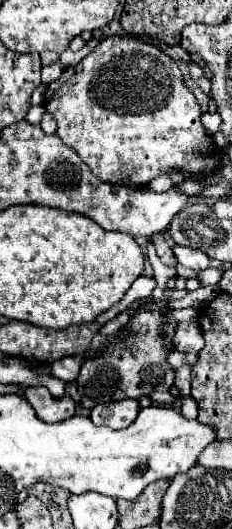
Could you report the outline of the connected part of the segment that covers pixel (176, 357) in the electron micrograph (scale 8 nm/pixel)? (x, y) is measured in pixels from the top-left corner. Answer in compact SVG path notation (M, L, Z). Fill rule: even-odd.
M171 350L169 352L169 364L175 366L175 368L179 368L183 364L191 364L193 366L197 362L197 358L199 358L199 354L195 354L195 352L189 352L189 354L179 352L179 350Z

